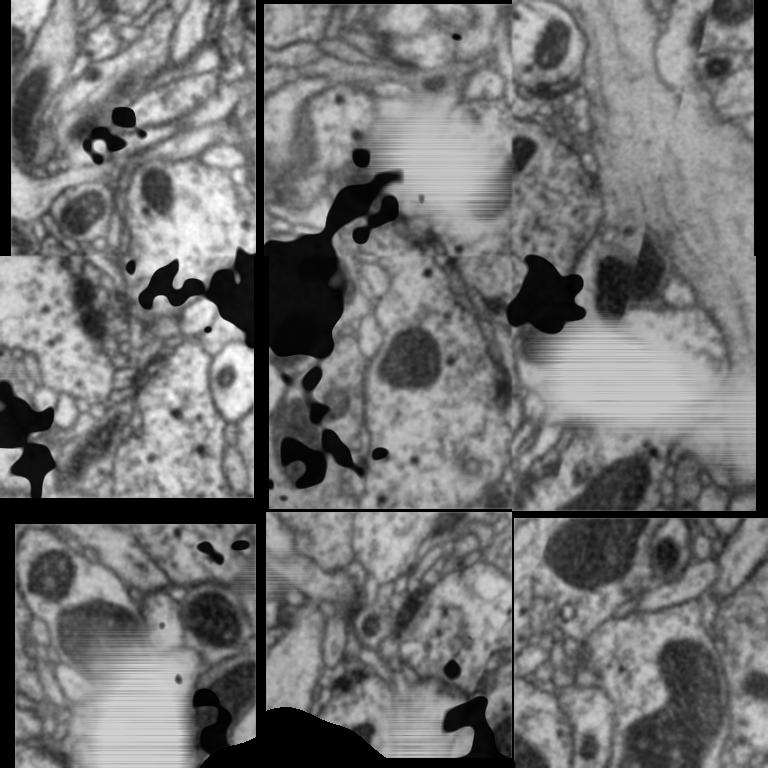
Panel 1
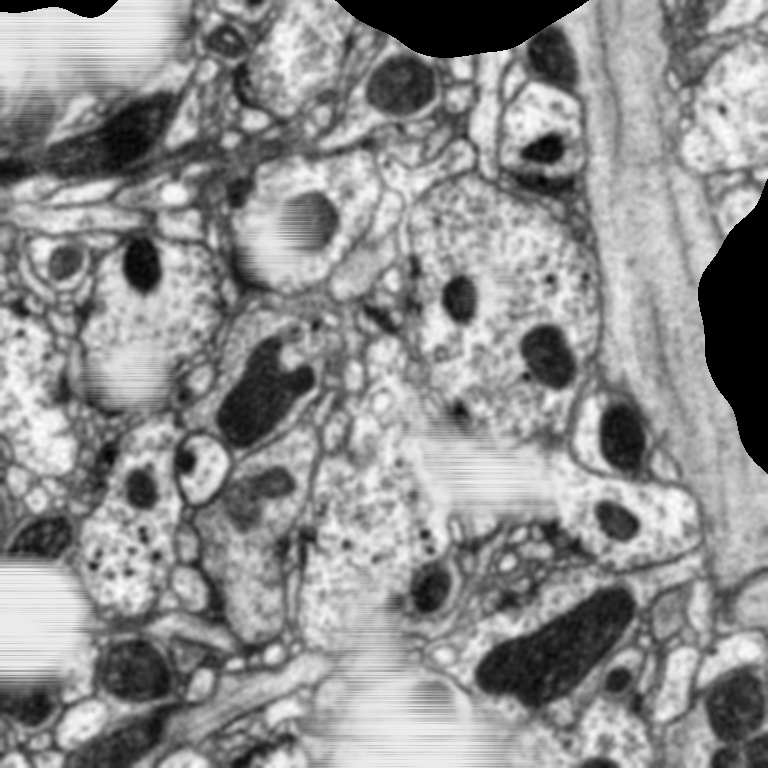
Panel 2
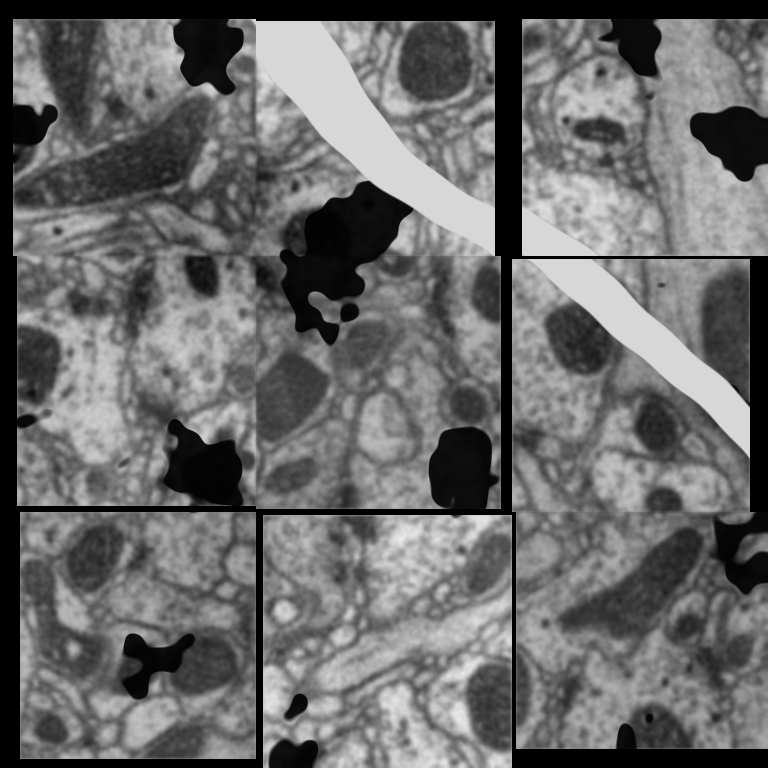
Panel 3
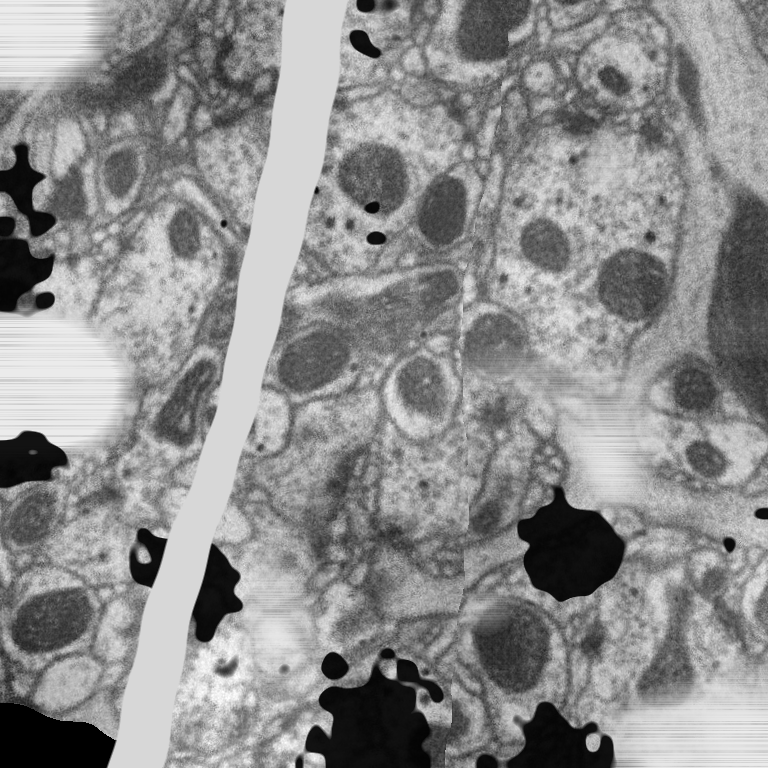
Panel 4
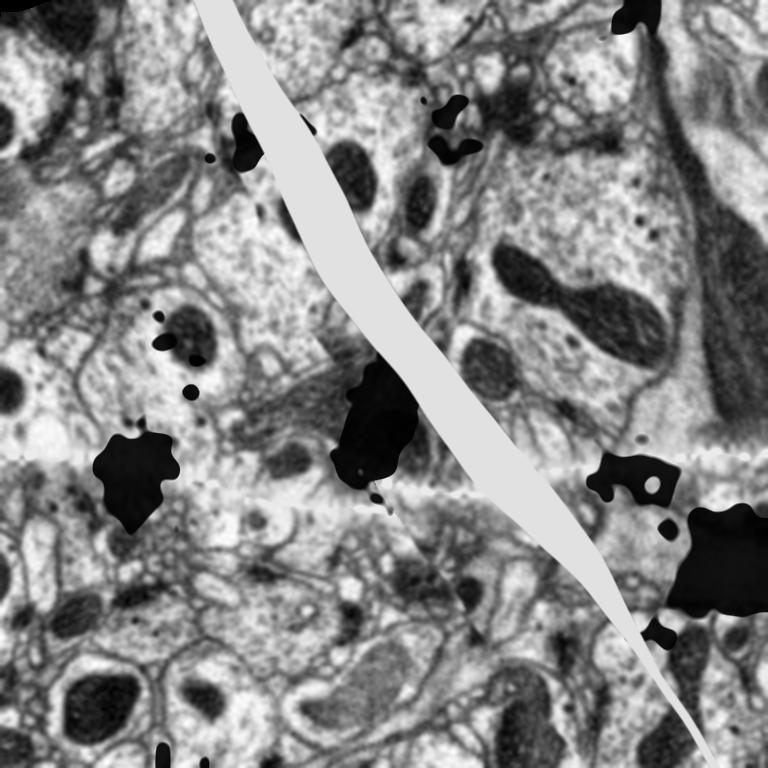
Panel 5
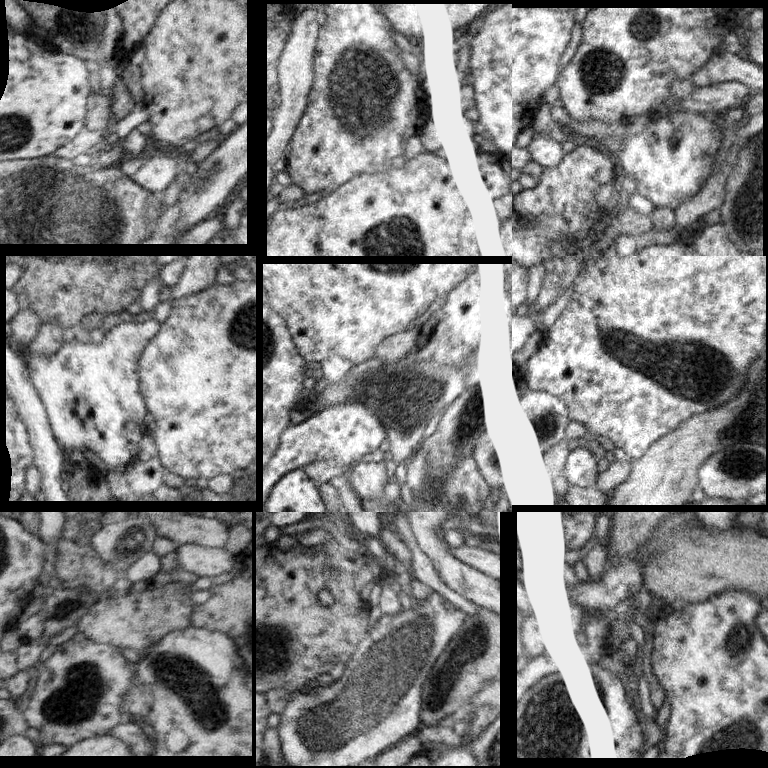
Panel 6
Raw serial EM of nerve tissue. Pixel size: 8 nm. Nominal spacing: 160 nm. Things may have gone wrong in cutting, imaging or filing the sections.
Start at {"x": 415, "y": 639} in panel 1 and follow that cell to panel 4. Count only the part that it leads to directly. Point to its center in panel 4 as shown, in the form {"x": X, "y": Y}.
{"x": 521, "y": 655}

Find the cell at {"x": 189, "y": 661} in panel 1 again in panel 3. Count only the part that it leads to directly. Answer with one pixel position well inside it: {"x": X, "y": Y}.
{"x": 153, "y": 718}

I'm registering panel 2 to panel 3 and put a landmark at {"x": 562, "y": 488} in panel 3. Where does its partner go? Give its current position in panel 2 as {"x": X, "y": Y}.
{"x": 535, "y": 514}

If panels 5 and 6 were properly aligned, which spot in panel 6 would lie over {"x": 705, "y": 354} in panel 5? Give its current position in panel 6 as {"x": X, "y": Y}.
{"x": 744, "y": 382}

